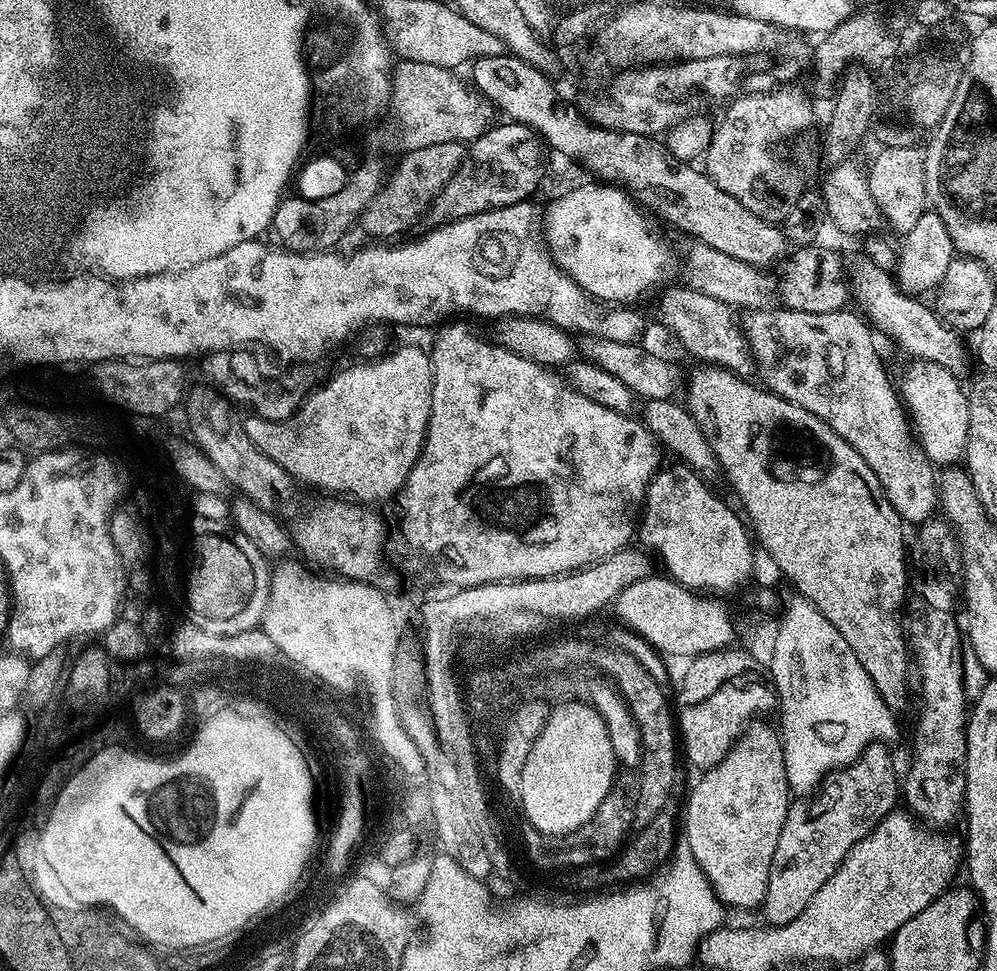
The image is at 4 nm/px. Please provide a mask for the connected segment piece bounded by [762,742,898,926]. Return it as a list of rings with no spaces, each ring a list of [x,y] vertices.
[[[884,742],[868,744],[856,763],[828,773],[815,794],[797,799],[800,800],[797,804],[796,801],[789,803],[762,905],[769,925],[794,922],[794,918],[806,910],[806,902],[826,886],[853,846],[862,842],[862,838],[873,832],[897,807],[898,776],[896,780],[896,768],[888,748]]]

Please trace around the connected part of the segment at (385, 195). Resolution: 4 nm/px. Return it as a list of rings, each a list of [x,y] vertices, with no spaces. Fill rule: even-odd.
[[[459,140],[438,142],[438,146],[426,146],[417,152],[407,153],[403,158],[400,173],[393,180],[391,177],[377,202],[363,215],[362,225],[370,235],[380,236],[376,238],[403,237],[400,235],[410,231],[424,215],[425,219],[444,187],[465,167],[466,148]]]

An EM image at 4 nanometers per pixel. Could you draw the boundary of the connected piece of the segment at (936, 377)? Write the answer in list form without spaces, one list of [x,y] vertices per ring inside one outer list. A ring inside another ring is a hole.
[[[921,360],[909,365],[904,390],[902,388],[902,400],[914,424],[916,419],[920,427],[918,444],[933,465],[959,465],[969,451],[971,434],[971,414],[965,385],[963,387],[956,381],[957,373],[953,369],[944,368],[941,364]]]

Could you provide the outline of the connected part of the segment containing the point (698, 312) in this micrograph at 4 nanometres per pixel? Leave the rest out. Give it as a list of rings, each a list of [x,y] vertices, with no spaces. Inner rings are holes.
[[[669,287],[660,300],[660,320],[684,343],[684,348],[696,359],[708,366],[726,368],[735,376],[751,377],[754,370],[752,345],[745,333],[741,317],[726,302],[710,298],[710,294],[692,287]]]

